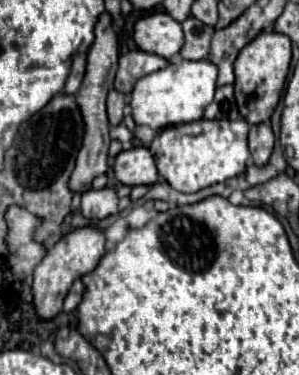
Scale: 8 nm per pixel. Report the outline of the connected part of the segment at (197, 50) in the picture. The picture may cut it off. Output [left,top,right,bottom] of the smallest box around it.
[180,16,214,60]

